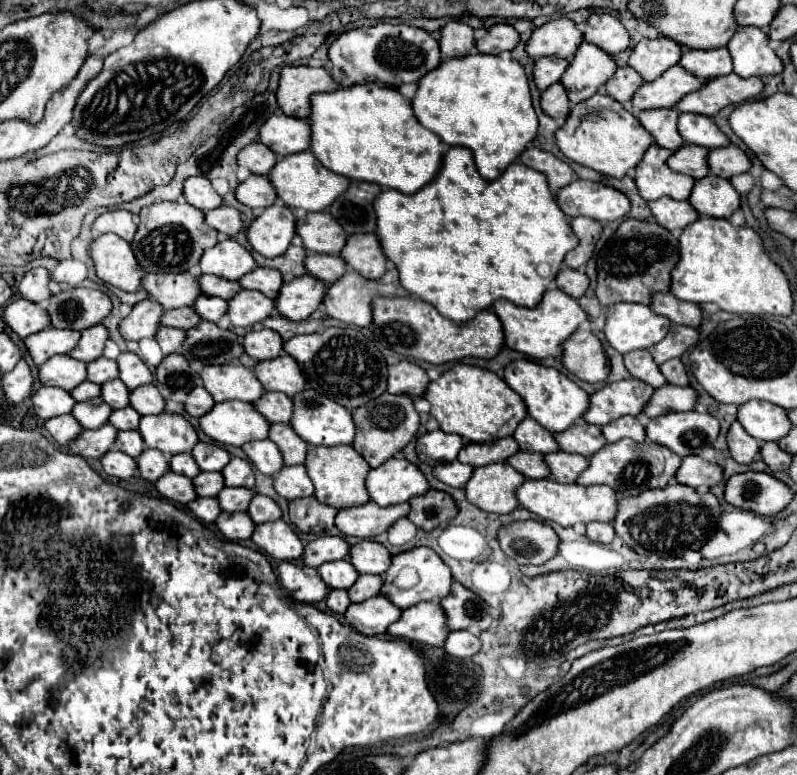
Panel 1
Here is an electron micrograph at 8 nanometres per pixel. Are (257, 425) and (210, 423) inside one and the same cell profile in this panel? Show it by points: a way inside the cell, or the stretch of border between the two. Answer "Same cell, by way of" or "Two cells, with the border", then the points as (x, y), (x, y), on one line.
Same cell, by way of (242, 426), (215, 428)

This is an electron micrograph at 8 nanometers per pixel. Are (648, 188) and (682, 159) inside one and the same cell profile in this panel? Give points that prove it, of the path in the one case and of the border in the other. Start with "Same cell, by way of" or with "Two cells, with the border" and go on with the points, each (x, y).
Two cells, with the border (674, 151), (674, 154), (669, 158), (668, 161), (670, 167), (673, 170), (676, 170), (677, 172), (688, 174), (689, 176), (696, 178), (696, 180)

